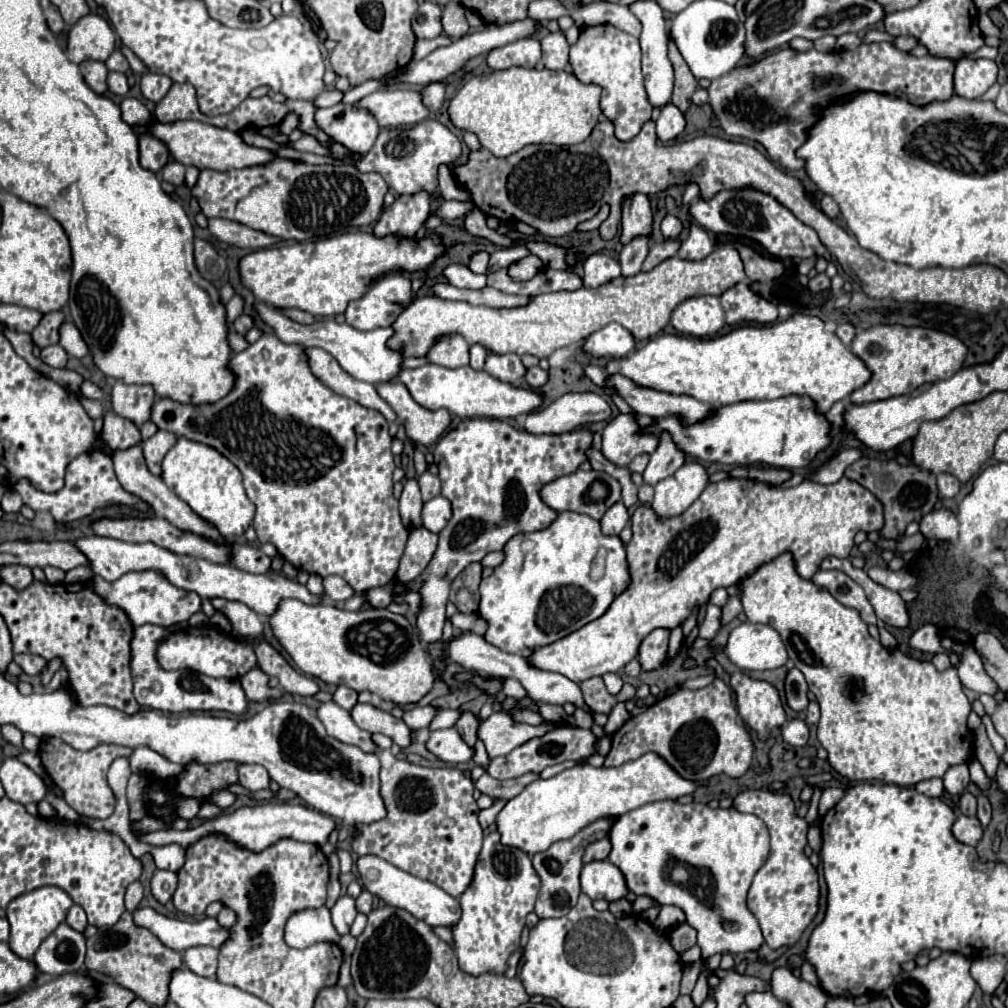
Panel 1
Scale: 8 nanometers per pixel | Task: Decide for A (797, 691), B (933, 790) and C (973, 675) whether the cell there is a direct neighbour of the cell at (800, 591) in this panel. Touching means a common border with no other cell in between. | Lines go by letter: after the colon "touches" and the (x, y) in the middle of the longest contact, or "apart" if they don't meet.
A: touches (803, 676)
B: touches (927, 778)
C: touches (959, 678)

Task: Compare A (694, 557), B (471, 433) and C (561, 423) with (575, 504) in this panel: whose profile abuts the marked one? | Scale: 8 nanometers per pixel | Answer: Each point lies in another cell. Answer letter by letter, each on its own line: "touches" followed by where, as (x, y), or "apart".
A: apart
B: touches (549, 482)
C: apart

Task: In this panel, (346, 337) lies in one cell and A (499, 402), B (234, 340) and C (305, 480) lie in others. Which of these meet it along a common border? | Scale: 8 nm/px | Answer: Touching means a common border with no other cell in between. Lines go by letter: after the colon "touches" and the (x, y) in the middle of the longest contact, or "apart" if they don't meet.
A: touches (395, 375)
B: apart
C: touches (287, 342)

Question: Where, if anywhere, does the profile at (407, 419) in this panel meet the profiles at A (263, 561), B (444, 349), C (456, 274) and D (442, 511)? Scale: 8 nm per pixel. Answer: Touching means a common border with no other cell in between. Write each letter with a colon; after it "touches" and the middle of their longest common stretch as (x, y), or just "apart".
A: apart
B: apart
C: apart
D: apart

